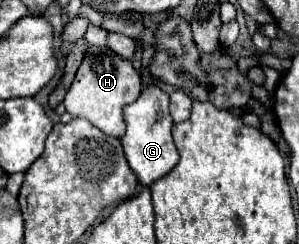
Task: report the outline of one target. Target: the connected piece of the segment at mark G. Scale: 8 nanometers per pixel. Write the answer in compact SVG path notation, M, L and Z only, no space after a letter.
M152 84L142 90L140 98L134 104L124 108L124 120L128 124L128 130L122 136L124 154L130 168L144 186L150 186L154 180L166 176L178 164L178 150L172 140L174 122L168 104L170 104L168 94L164 94L158 86Z

